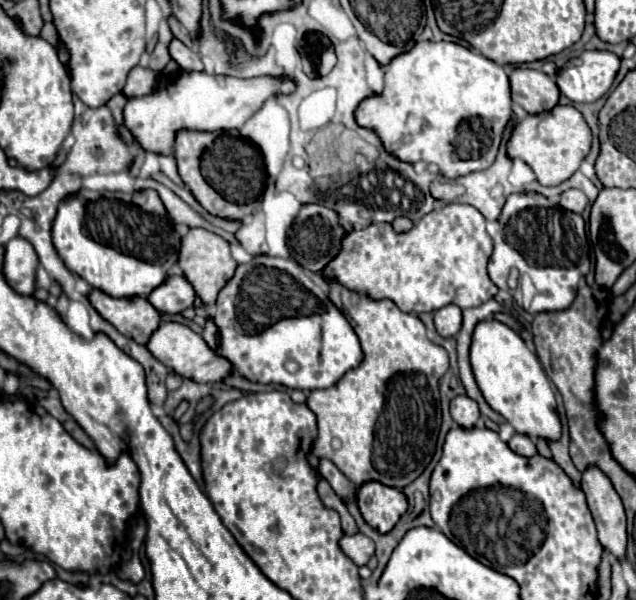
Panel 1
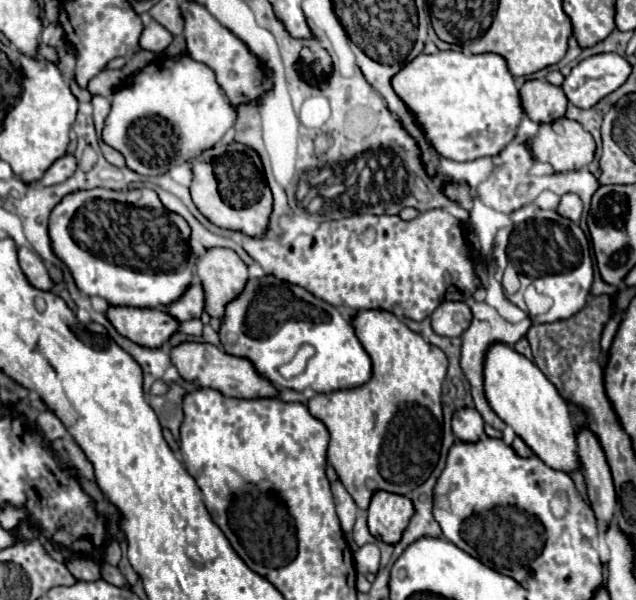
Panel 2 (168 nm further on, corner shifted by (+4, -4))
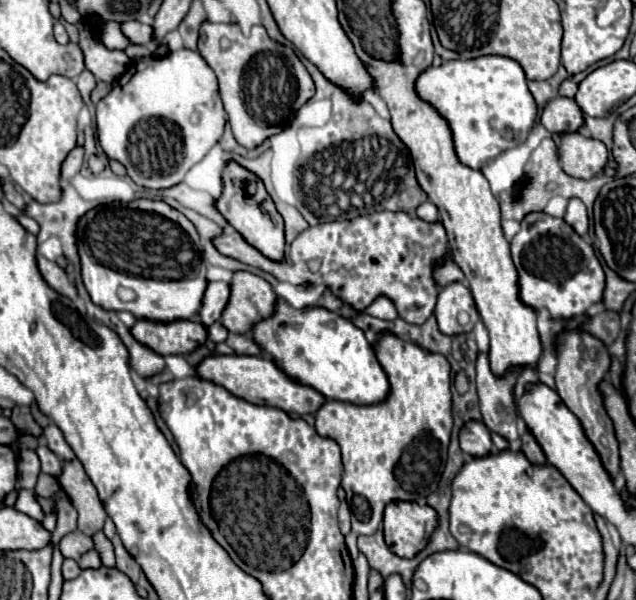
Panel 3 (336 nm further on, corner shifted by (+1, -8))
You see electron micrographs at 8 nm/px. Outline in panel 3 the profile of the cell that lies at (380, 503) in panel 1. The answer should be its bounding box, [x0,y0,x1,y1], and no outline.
[385,501,439,559]

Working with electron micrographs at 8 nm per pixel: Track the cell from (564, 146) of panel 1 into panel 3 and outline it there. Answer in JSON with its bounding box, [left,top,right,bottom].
[559,133,609,179]

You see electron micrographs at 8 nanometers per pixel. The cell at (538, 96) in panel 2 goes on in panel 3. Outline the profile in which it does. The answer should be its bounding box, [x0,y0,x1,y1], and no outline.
[541,97,583,137]

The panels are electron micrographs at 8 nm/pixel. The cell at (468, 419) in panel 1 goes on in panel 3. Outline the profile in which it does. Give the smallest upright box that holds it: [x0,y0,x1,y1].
[459,421,493,457]

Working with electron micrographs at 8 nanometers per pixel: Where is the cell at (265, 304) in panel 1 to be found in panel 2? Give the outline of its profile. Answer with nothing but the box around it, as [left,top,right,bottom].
[218,275,372,393]

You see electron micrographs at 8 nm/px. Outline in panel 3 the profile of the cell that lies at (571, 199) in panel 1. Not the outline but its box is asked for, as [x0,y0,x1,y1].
[565,199,589,235]

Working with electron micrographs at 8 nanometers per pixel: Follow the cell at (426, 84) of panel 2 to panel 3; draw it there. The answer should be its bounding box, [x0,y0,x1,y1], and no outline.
[415,55,537,169]

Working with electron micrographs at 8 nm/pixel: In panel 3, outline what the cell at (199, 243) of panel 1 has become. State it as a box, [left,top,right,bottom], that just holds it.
[221,271,277,335]

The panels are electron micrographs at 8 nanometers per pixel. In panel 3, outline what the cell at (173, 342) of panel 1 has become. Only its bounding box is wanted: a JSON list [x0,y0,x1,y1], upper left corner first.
[197,355,325,415]

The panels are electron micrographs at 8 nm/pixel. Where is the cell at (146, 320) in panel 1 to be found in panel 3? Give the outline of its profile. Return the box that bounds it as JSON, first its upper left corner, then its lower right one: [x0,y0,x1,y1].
[131,319,207,355]

